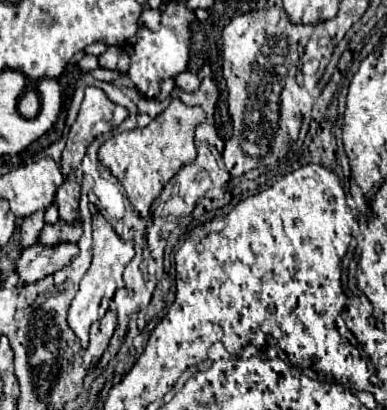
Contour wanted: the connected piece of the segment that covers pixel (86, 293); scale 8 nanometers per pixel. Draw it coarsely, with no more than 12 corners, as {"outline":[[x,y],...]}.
{"outline":[[93,212],[93,262],[69,308],[87,348],[89,326],[107,312],[135,256]]}

